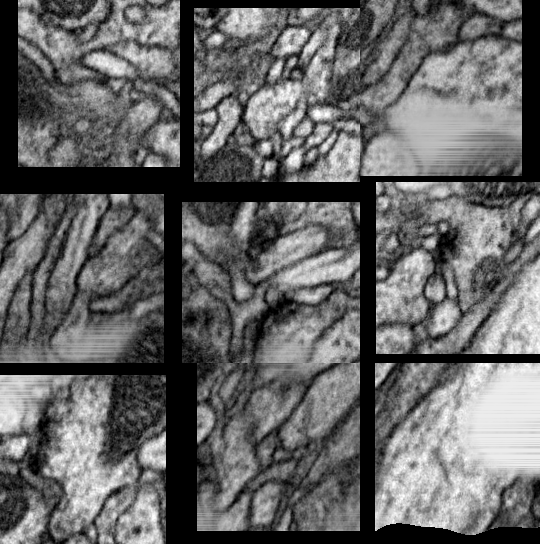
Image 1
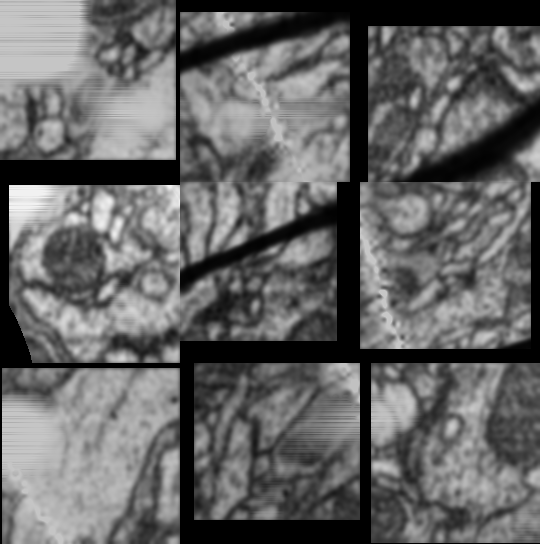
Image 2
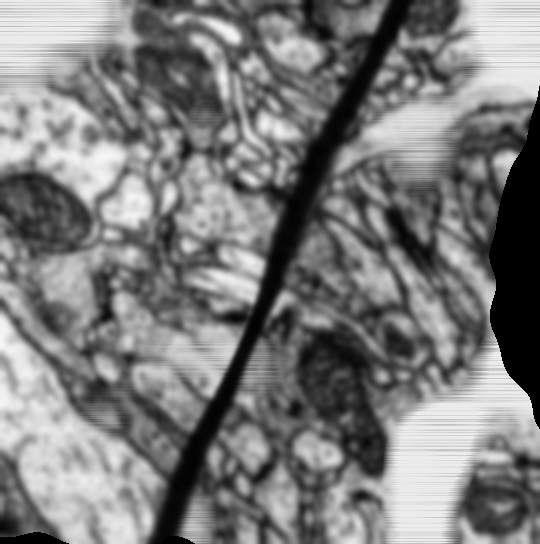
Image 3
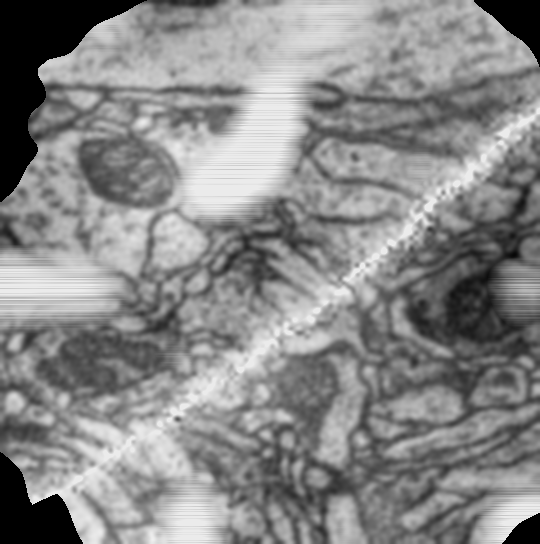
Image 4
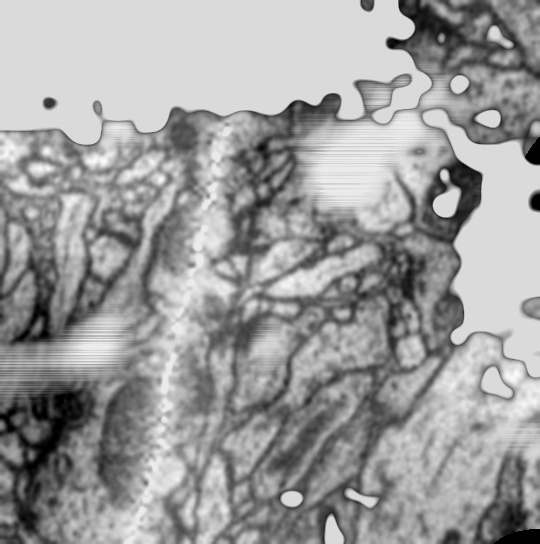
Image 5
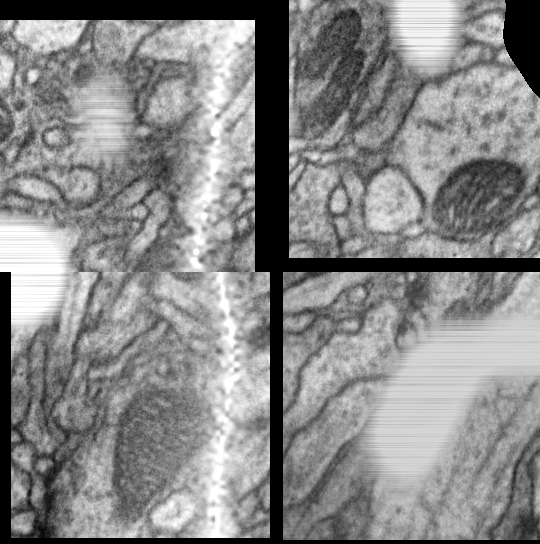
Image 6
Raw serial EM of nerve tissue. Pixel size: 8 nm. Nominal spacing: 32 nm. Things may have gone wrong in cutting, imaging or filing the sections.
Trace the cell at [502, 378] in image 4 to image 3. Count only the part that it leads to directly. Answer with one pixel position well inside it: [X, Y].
[408, 350]

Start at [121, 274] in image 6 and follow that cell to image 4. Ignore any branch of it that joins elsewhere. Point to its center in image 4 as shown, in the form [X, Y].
[360, 439]

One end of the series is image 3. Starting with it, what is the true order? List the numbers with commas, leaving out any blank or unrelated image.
3, 4, 1, 6, 5, 2

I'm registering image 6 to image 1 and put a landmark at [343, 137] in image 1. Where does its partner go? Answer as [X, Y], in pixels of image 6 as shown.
[310, 167]

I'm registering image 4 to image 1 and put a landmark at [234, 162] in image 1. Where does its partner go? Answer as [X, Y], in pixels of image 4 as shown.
[287, 386]

